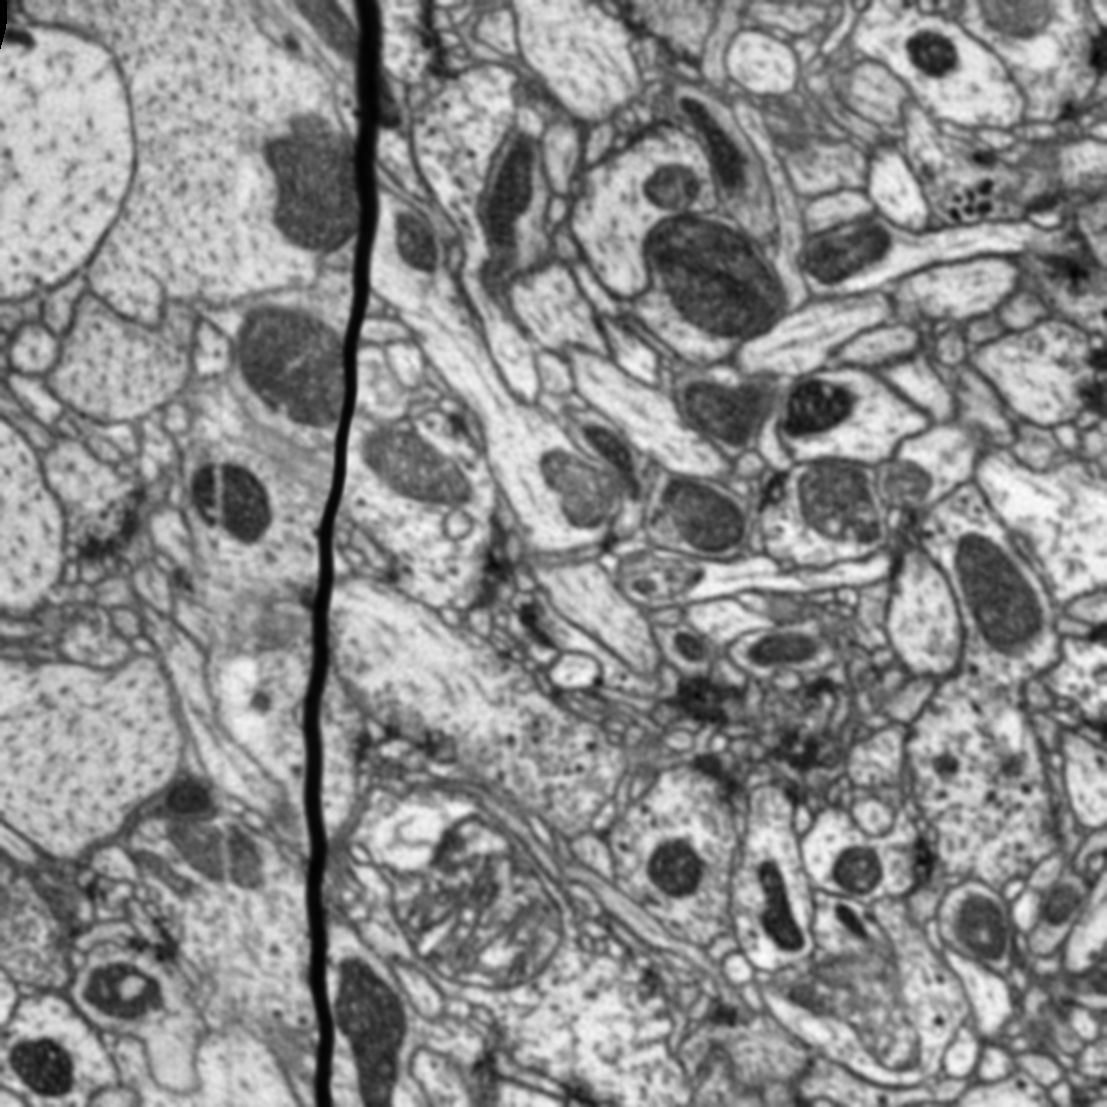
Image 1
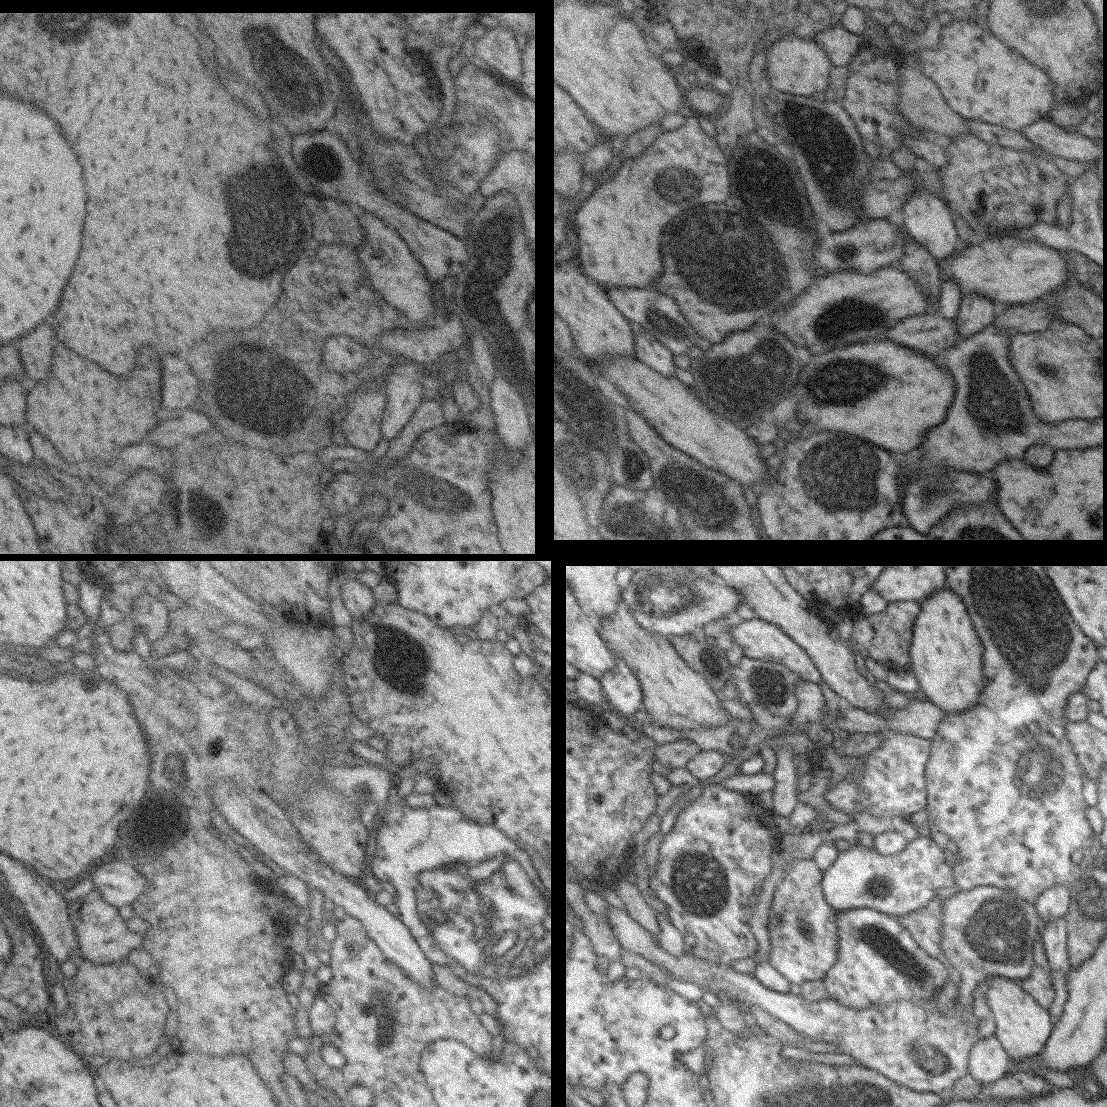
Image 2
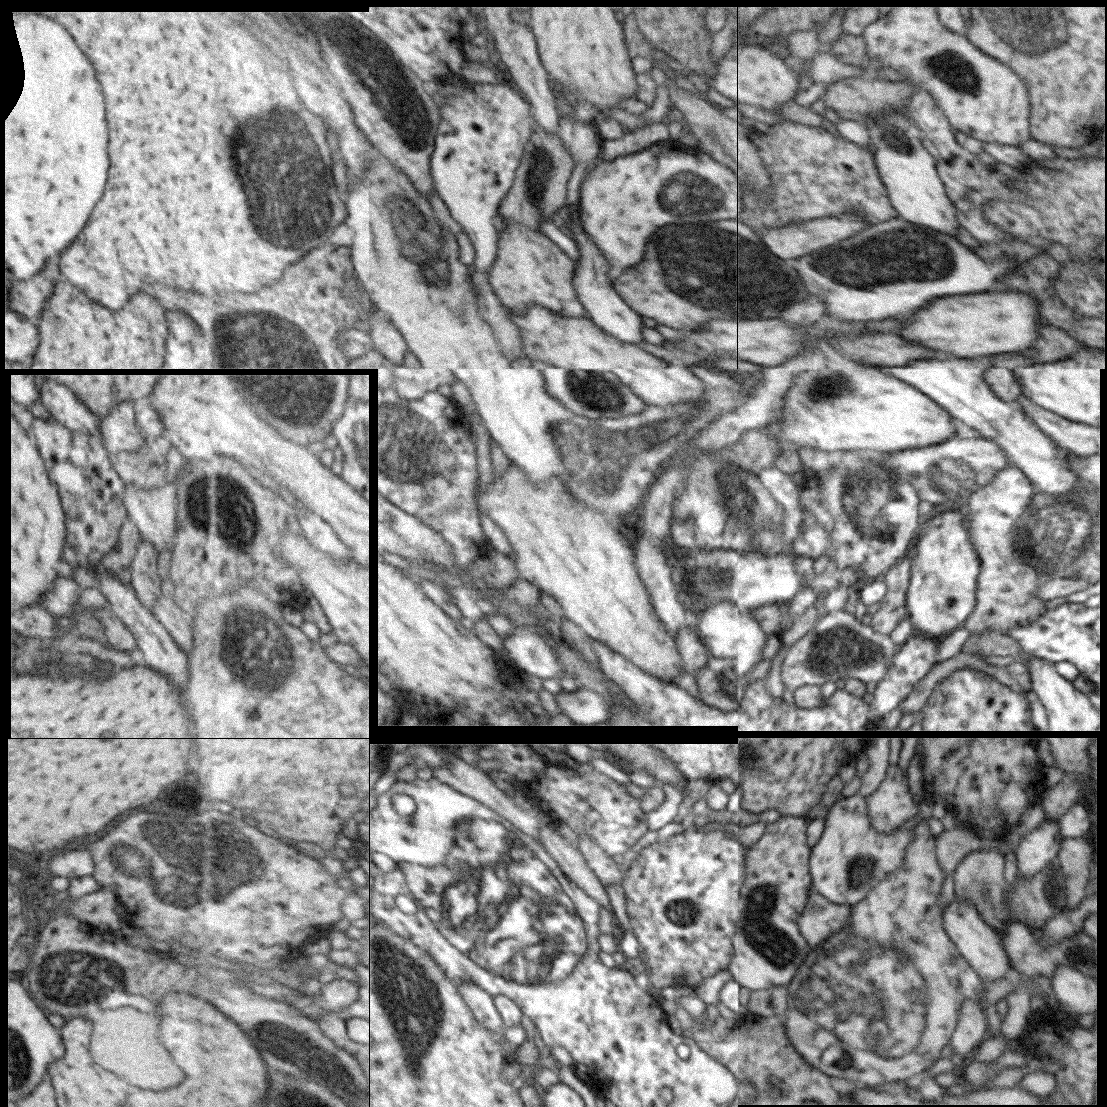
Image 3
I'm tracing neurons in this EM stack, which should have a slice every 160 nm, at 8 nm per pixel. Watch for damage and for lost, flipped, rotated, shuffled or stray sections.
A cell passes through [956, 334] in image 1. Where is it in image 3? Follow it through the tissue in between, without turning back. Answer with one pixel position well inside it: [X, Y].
[999, 376]

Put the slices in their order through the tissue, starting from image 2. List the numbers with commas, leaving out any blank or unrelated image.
2, 1, 3

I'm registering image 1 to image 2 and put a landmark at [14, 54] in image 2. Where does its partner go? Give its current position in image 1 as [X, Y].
[63, 19]

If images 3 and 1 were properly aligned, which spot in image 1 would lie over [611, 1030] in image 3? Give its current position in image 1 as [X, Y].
[595, 1021]

